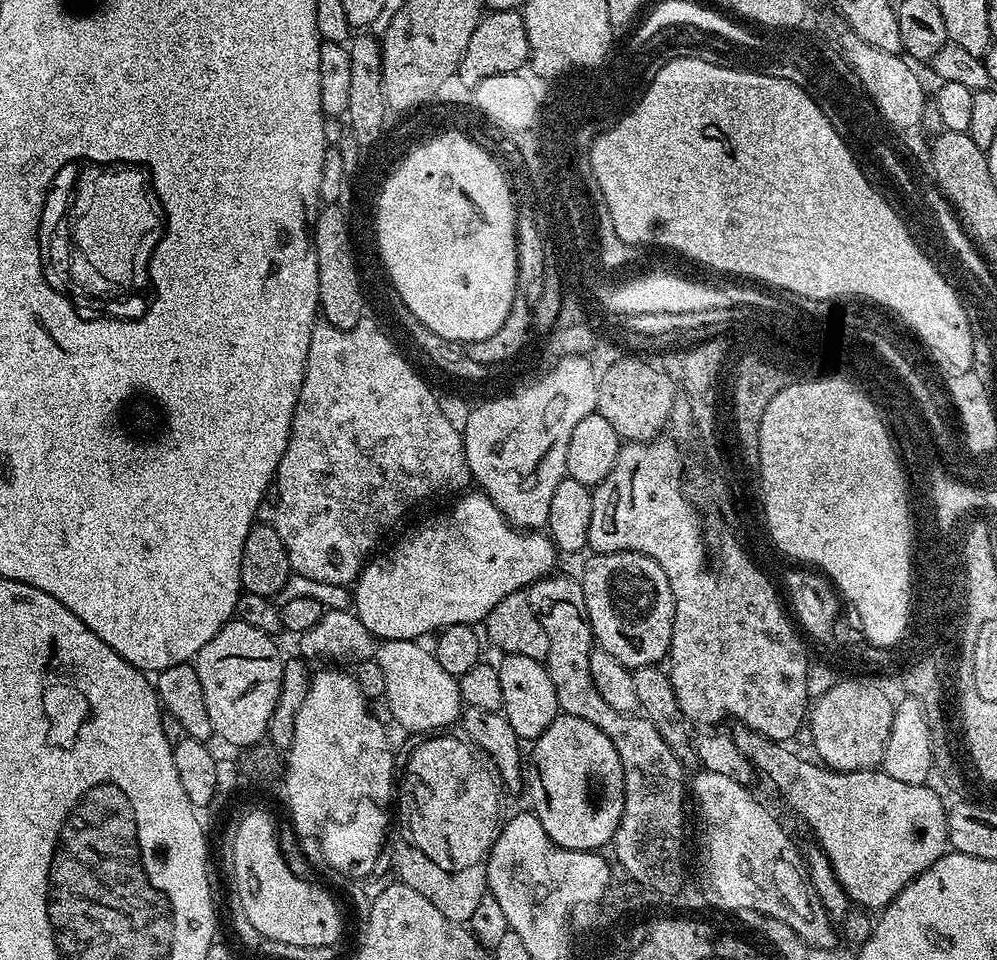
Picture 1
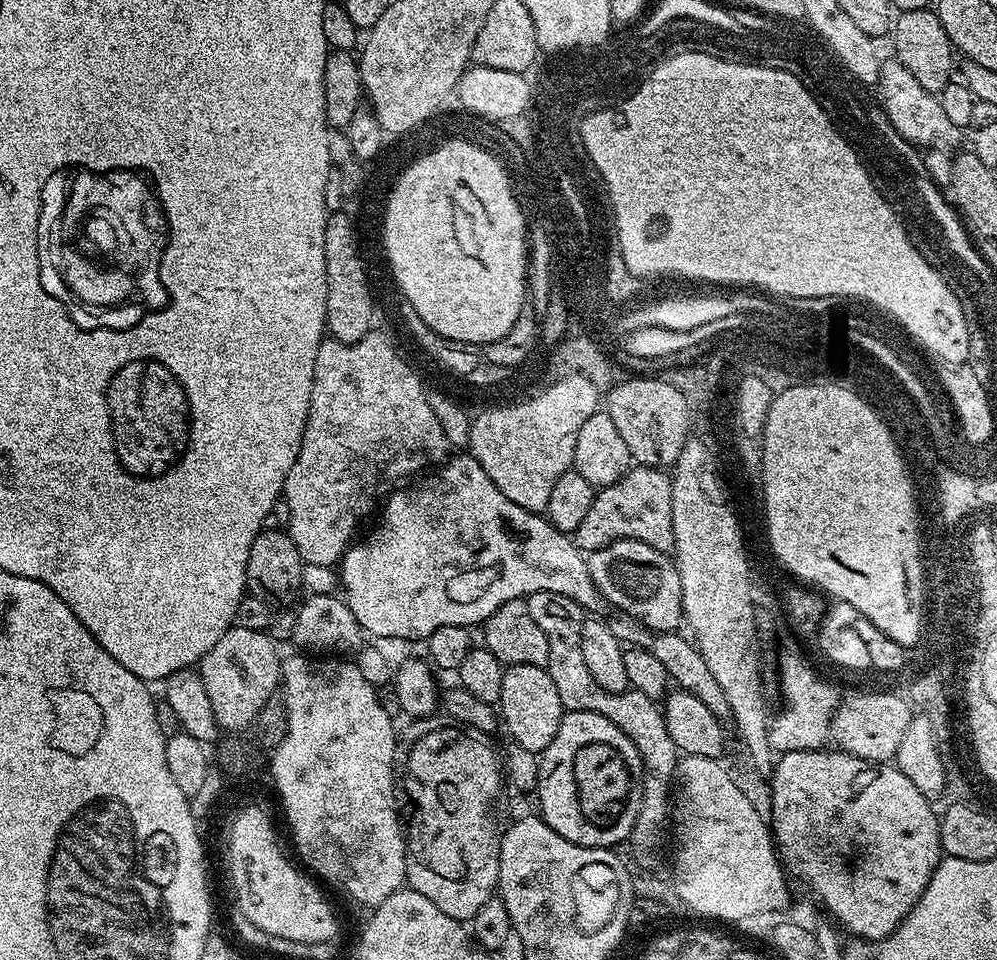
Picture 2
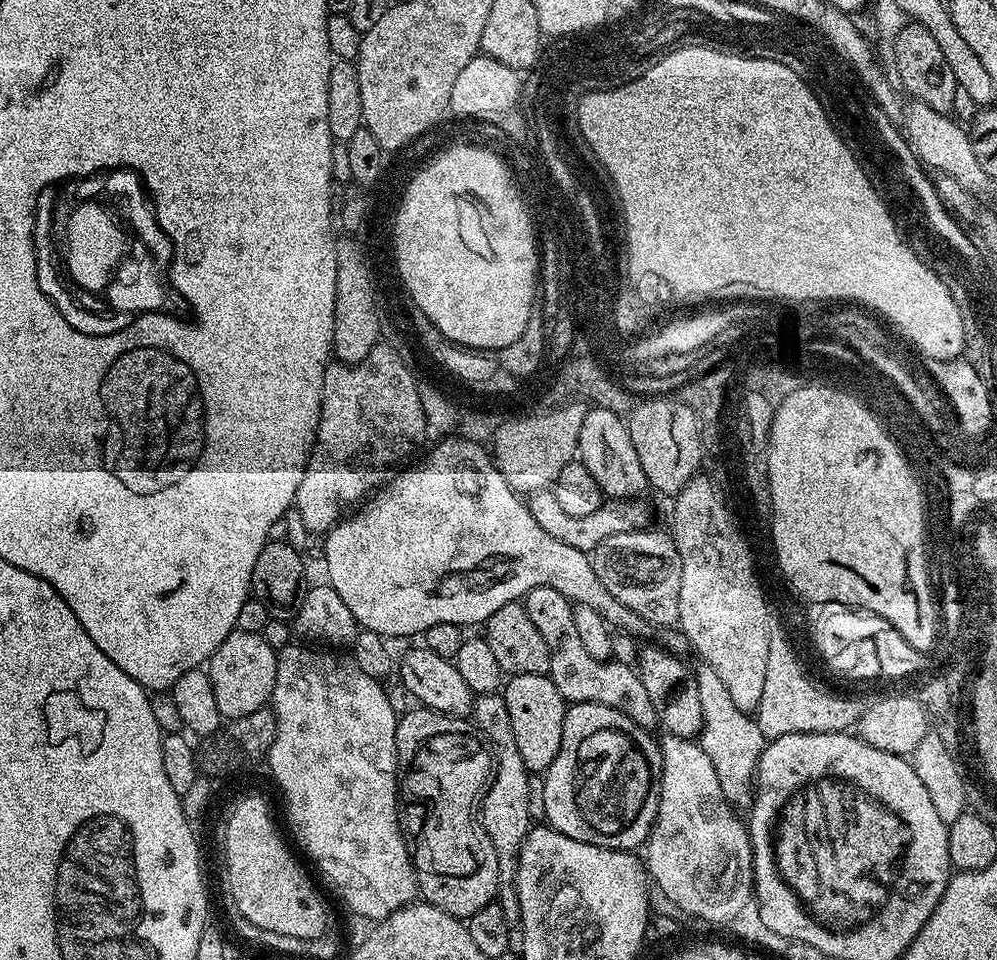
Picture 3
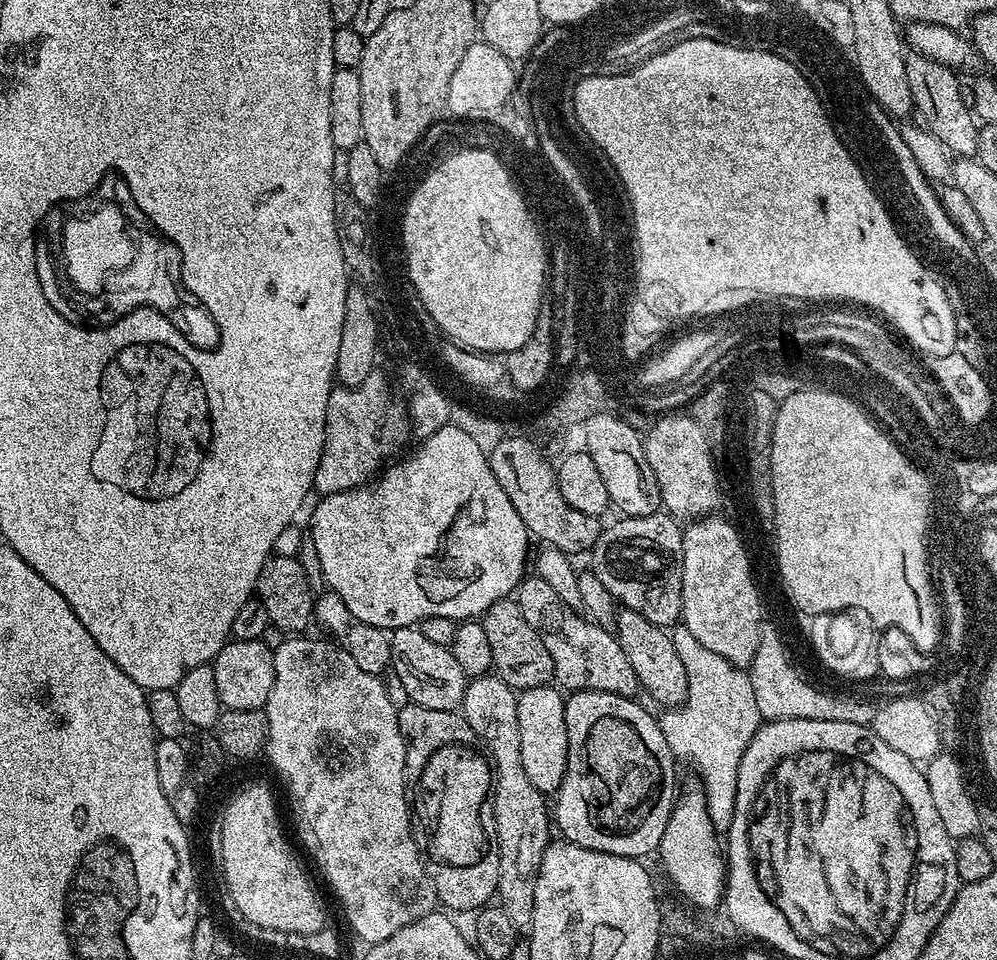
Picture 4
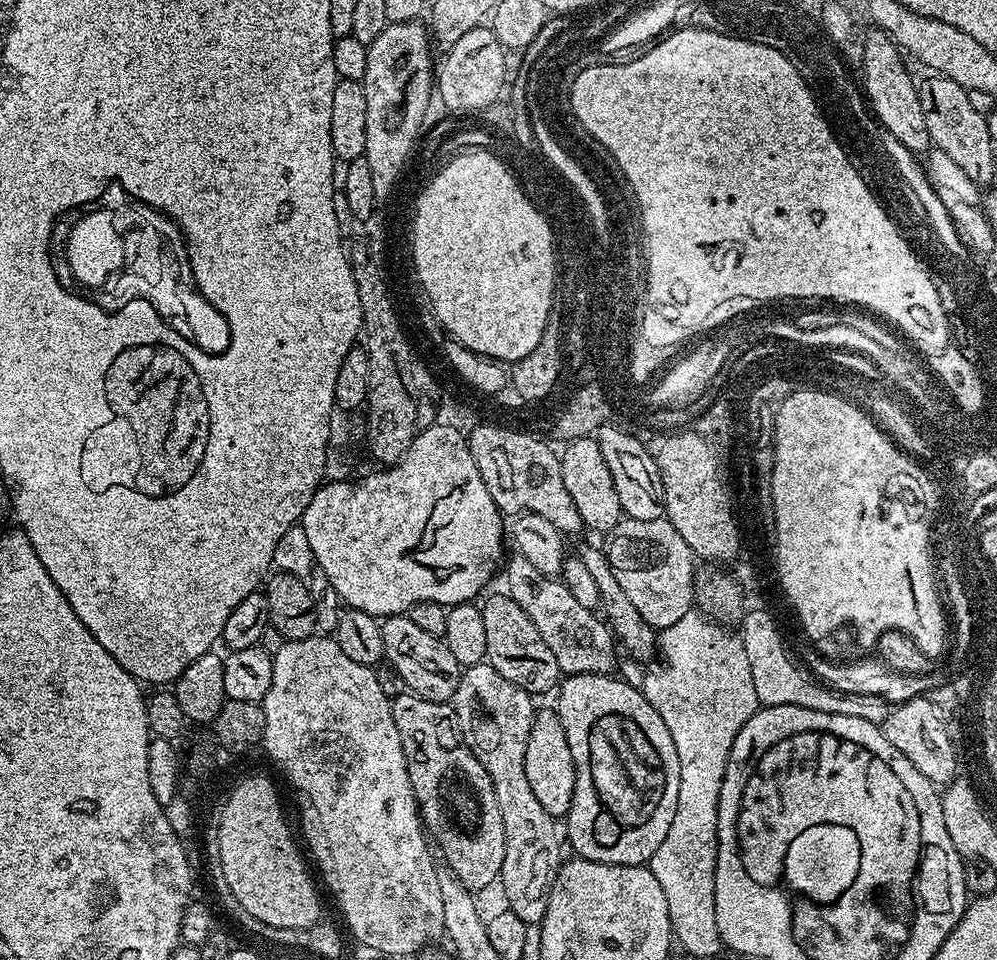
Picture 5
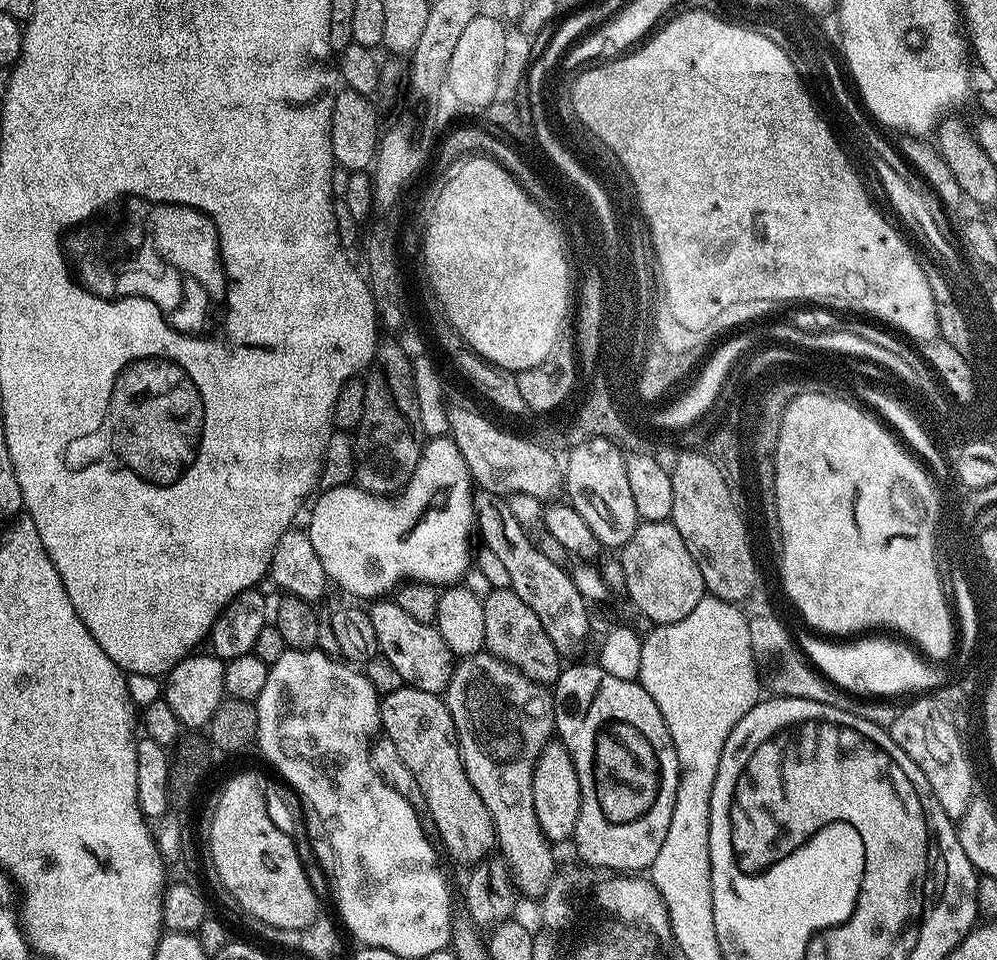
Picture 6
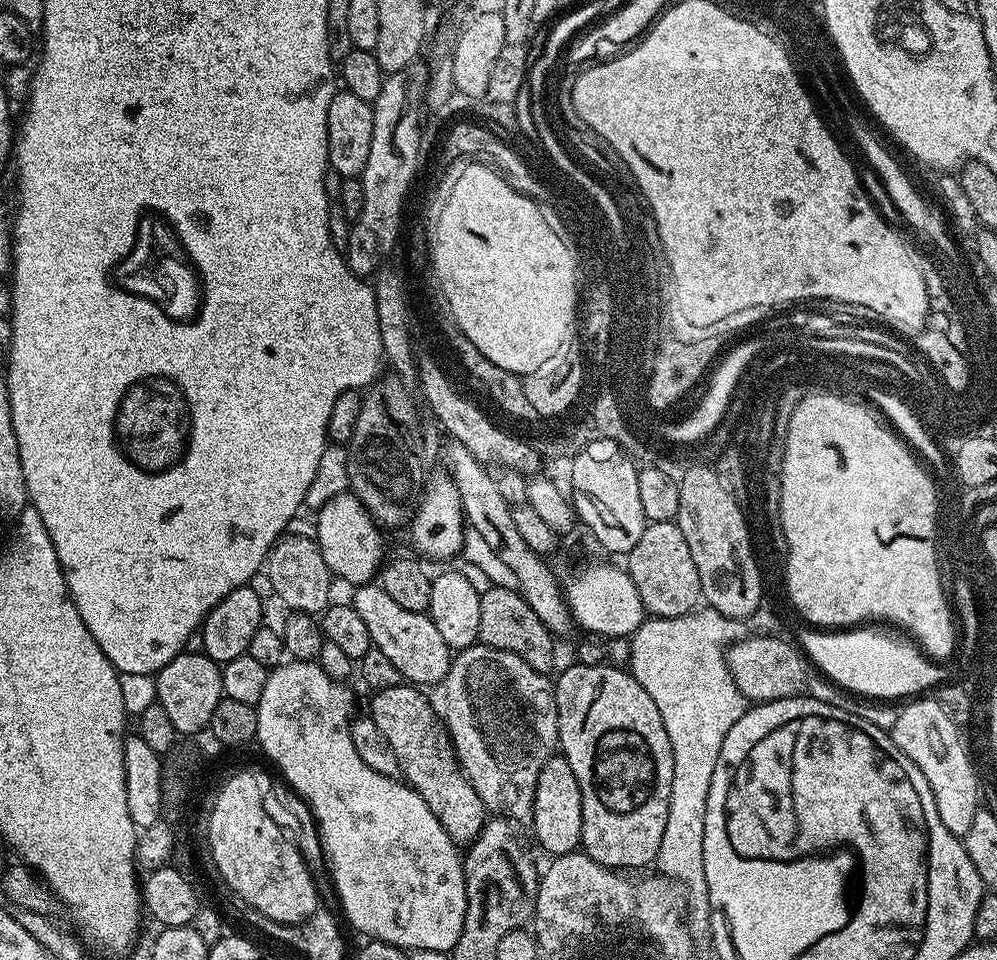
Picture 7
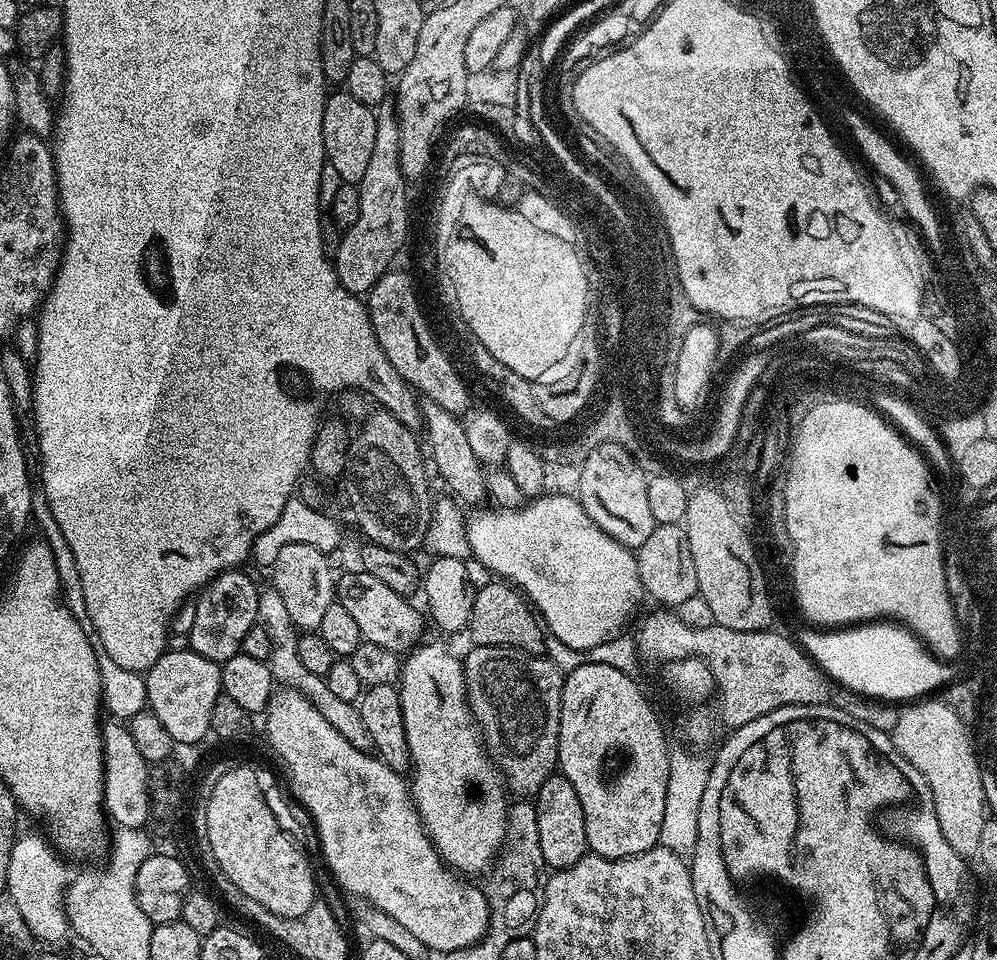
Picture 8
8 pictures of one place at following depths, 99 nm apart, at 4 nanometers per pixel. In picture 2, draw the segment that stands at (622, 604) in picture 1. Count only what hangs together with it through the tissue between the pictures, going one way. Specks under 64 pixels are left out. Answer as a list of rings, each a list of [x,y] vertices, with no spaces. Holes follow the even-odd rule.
[[[616,540],[591,553],[587,561],[594,586],[615,611],[625,612],[656,632],[674,632],[681,627],[684,620],[682,582],[675,559],[669,553],[654,550],[654,546],[646,546],[646,542]]]

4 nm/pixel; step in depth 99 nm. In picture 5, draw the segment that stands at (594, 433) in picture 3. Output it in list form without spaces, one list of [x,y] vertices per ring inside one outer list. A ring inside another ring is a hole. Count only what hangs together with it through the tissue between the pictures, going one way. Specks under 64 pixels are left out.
[[[605,426],[598,432],[602,458],[610,466],[614,490],[618,490],[620,511],[629,520],[659,520],[664,516],[664,487],[655,460],[646,452],[646,446],[621,428]]]

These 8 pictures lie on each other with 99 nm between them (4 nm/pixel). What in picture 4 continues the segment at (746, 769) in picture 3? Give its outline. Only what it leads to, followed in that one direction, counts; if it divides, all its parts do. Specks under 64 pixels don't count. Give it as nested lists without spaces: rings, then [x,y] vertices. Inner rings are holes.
[[[673,627],[670,635],[682,666],[686,666],[688,696],[683,704],[669,707],[665,711],[668,713],[659,717],[660,729],[677,761],[685,760],[700,775],[712,825],[717,833],[724,834],[734,818],[742,754],[746,754],[746,746],[750,746],[762,723],[758,702],[754,702],[752,677],[745,669],[735,668],[722,654],[706,650],[688,628]]]

